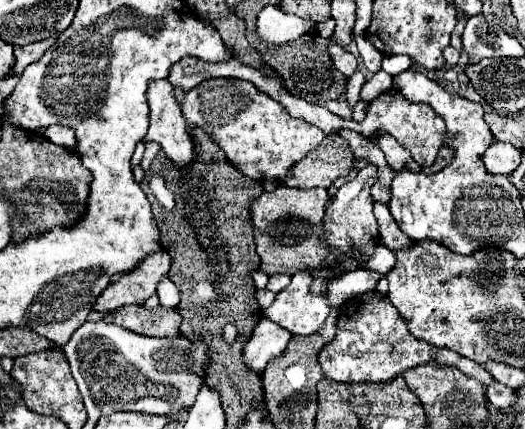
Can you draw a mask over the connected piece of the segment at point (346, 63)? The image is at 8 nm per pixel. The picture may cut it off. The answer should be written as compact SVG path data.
M332 41L332 47L330 47L330 57L332 57L332 61L334 61L334 67L336 67L342 75L350 77L352 73L356 73L358 59L356 59L350 51L346 51L346 49L342 49L340 45L336 45L334 41Z

